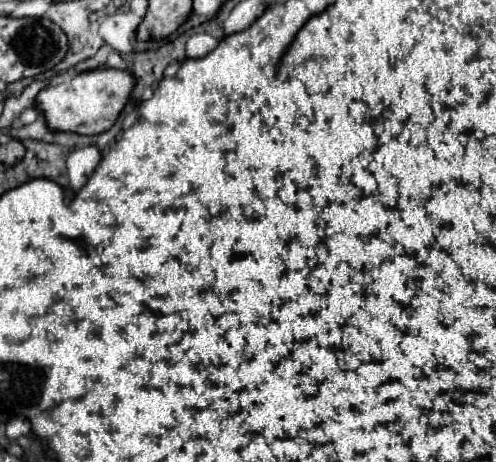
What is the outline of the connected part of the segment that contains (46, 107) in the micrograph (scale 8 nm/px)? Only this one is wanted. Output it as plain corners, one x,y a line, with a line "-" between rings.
91,70
75,76
69,82
61,82
57,86
47,86
45,90
41,90
37,96
37,108
47,116
47,122
53,130
95,136
109,130
115,124
133,88
135,76
129,70

